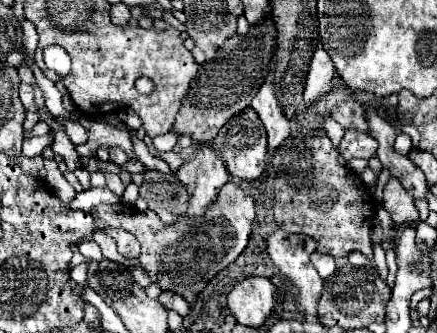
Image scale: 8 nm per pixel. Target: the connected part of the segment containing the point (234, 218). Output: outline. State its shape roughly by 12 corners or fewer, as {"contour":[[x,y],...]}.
{"contour":[[228,182],[164,226],[124,202],[90,210],[142,246],[138,266],[188,304],[248,244],[254,198]]}

